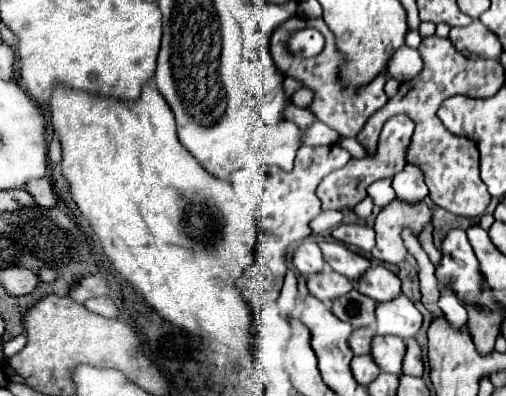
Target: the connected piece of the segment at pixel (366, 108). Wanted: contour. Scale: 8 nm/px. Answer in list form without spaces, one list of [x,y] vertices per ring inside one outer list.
[[[308,18],[304,20],[306,26],[312,26],[316,28],[318,32],[322,32],[322,36],[326,38],[326,46],[324,50],[318,54],[318,58],[312,58],[312,60],[296,60],[292,54],[288,54],[286,50],[286,40],[288,40],[288,26],[286,24],[280,24],[272,36],[270,36],[270,54],[272,54],[272,60],[276,64],[276,68],[280,68],[280,72],[284,72],[284,76],[290,76],[294,80],[298,80],[304,88],[310,88],[314,92],[314,100],[312,104],[308,106],[310,112],[320,120],[324,122],[326,126],[334,128],[342,138],[356,138],[360,128],[364,128],[364,124],[368,122],[368,116],[372,116],[372,112],[378,112],[386,102],[388,102],[388,96],[384,92],[384,74],[378,76],[372,84],[368,84],[366,88],[358,90],[358,92],[348,92],[340,86],[338,78],[336,78],[336,72],[338,72],[338,66],[340,66],[340,54],[336,52],[336,44],[334,44],[334,34],[328,30],[328,26],[324,24],[322,18]]]

